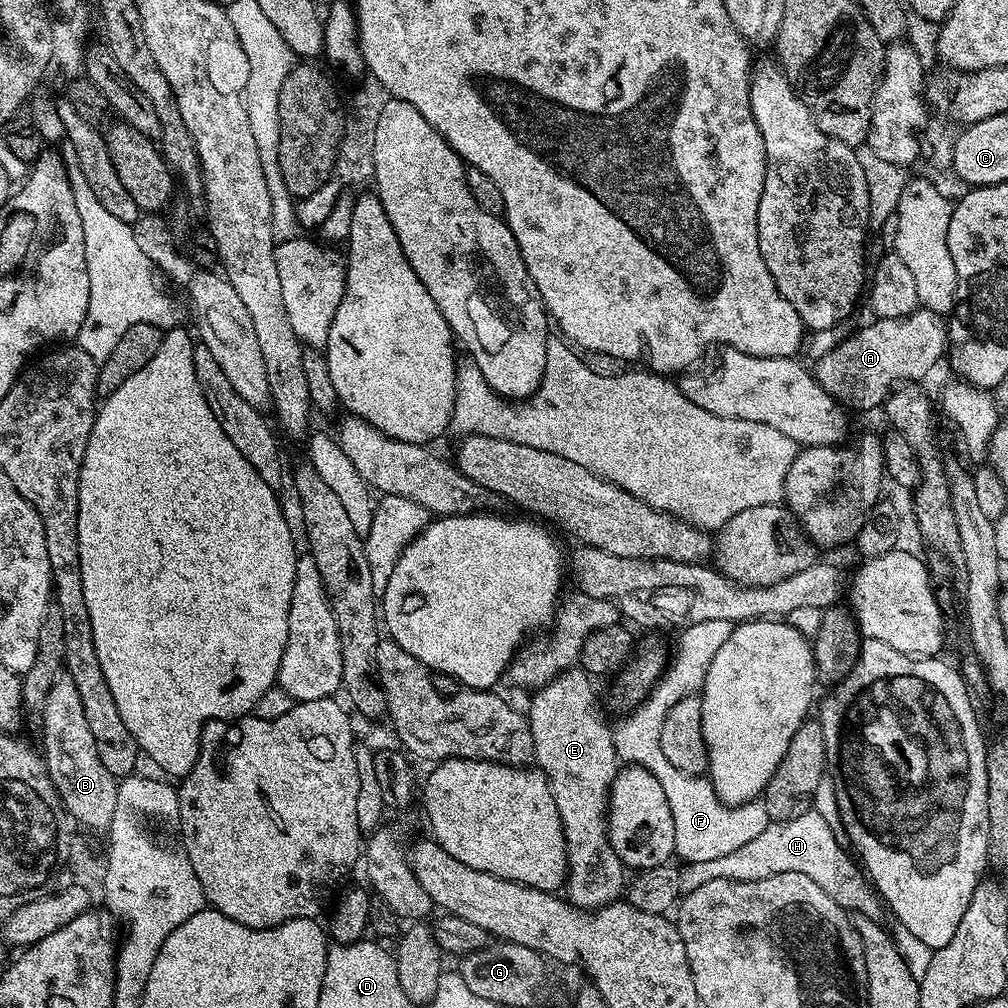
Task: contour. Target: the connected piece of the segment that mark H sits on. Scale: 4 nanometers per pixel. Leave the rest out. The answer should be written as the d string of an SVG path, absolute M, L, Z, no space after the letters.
M810 811L798 814L793 820L782 820L769 823L758 834L758 838L746 842L739 850L725 854L723 858L714 858L711 862L694 862L684 864L680 868L678 886L681 893L698 890L698 886L706 886L706 882L715 880L761 880L774 874L806 874L806 878L814 878L834 902L849 914L859 914L879 921L882 901L874 891L863 867L850 855L849 849L838 846L829 824L822 819L822 814Z

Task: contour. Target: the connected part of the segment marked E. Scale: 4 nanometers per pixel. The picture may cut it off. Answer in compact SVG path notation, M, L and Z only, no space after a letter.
M567 668L549 684L535 689L531 693L532 701L526 707L530 734L534 738L534 764L543 772L550 786L550 794L554 798L554 806L558 806L558 818L562 822L568 859L568 874L563 891L568 903L587 912L595 912L597 908L617 903L626 888L626 869L618 854L614 854L608 837L608 792L618 771L618 757L612 737L613 729L610 724L608 728L596 705L596 692L592 689L592 684L593 677L583 668Z

